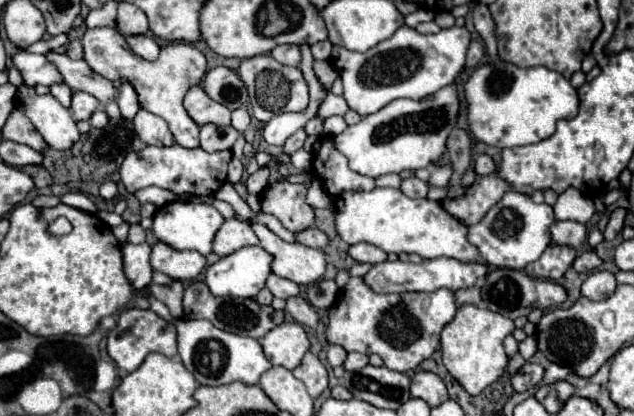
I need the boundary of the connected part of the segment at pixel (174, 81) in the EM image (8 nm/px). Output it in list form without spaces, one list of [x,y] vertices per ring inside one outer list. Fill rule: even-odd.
[[[112,27],[88,29],[82,37],[82,45],[84,45],[86,63],[90,65],[90,69],[94,69],[96,73],[104,75],[106,79],[110,79],[114,83],[118,83],[122,77],[130,79],[130,83],[134,85],[134,89],[138,93],[140,107],[162,117],[168,123],[168,127],[174,135],[174,141],[180,147],[194,149],[200,145],[200,141],[198,141],[200,127],[190,119],[190,115],[186,113],[186,109],[182,105],[186,91],[194,85],[198,85],[206,75],[206,57],[194,45],[190,45],[190,43],[168,45],[160,51],[160,57],[152,63],[134,55],[132,49],[128,47],[128,43],[124,41],[122,33]]]

